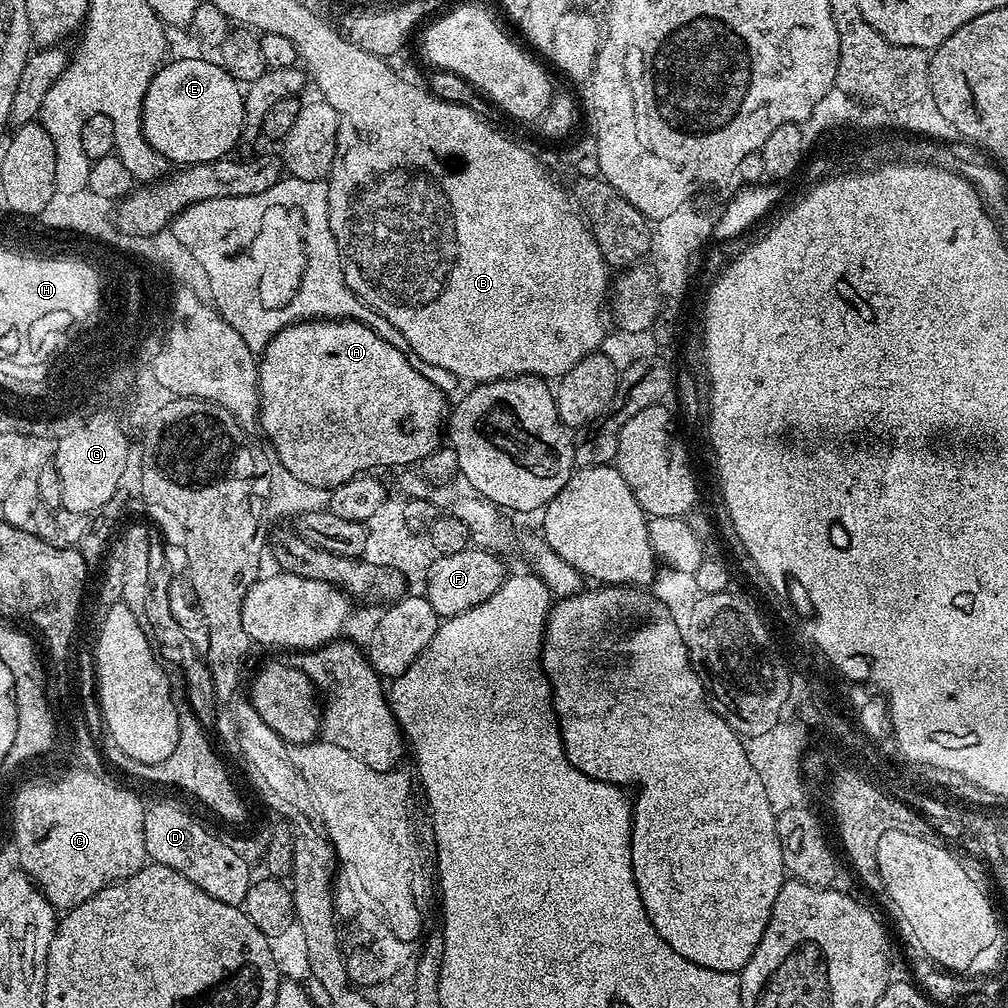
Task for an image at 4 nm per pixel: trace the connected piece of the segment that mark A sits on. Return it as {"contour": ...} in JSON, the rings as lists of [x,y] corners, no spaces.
{"contour":[[[301,320],[299,324],[291,324],[272,339],[258,360],[260,366],[260,377],[262,378],[262,393],[264,394],[264,424],[271,432],[272,440],[275,440],[279,448],[280,456],[284,463],[296,476],[303,477],[303,480],[312,481],[312,484],[320,484],[325,490],[331,490],[350,482],[355,476],[367,473],[369,470],[380,470],[376,468],[396,468],[401,466],[416,466],[436,448],[441,447],[442,433],[446,428],[446,408],[444,412],[444,400],[446,394],[434,382],[422,378],[418,370],[386,338],[382,338],[368,324],[360,320]]]}

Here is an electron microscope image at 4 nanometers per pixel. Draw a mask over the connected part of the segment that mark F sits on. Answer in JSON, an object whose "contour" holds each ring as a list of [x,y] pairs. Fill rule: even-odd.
{"contour":[[[475,546],[458,550],[458,554],[437,555],[428,568],[428,576],[422,581],[423,595],[428,597],[430,606],[442,618],[466,614],[466,610],[474,610],[478,602],[486,602],[494,590],[502,586],[506,569],[499,555],[487,552]]]}

